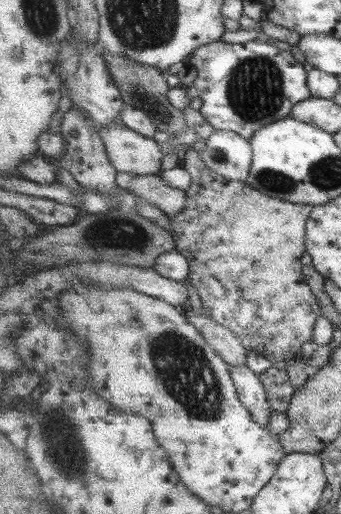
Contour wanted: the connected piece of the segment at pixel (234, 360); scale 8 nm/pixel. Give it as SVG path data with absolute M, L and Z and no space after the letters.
M190 310L185 314L202 334L206 343L210 344L230 366L247 365L247 352L243 340L235 336L233 330L222 326L205 314L196 314Z

